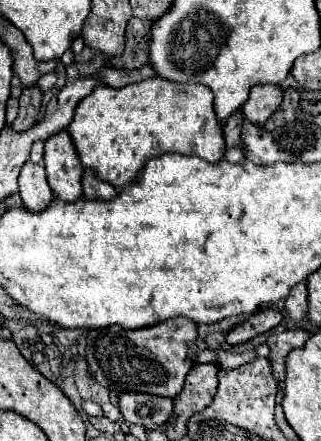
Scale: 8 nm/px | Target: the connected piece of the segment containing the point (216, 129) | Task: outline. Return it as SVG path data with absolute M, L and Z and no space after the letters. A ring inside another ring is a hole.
M151 77L119 89L97 85L75 107L69 135L81 165L95 171L99 179L119 191L135 181L149 159L163 153L197 155L215 163L225 151L221 123L213 111L211 89L195 83L171 83L161 77Z

